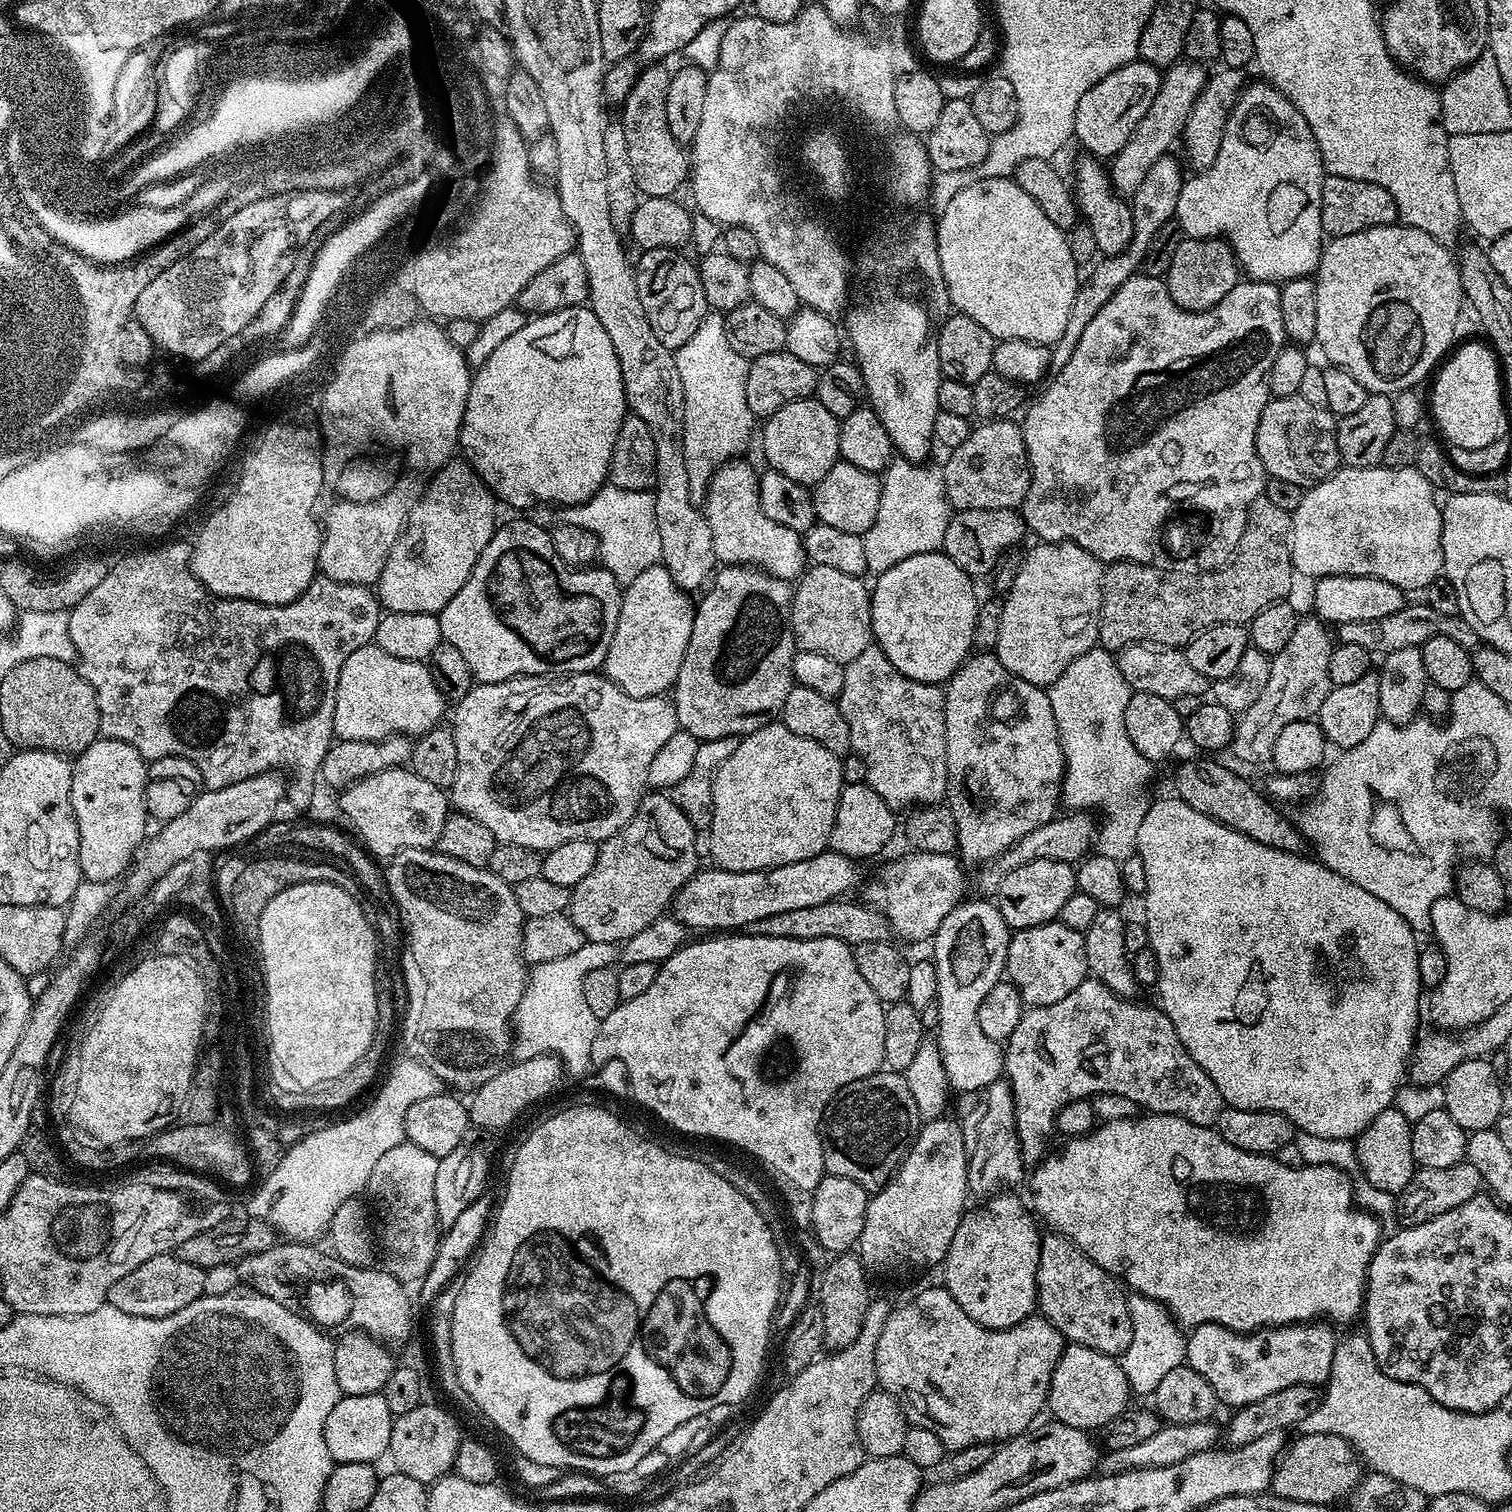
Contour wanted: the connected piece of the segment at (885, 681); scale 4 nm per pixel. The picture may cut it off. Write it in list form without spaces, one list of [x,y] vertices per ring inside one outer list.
[[[875,646],[862,650],[858,658],[844,665],[845,681],[842,682],[842,694],[838,698],[842,718],[846,718],[846,726],[850,726],[850,742],[852,752],[866,762],[867,783],[877,794],[893,808],[893,810],[911,809],[913,806],[925,804],[940,804],[948,795],[948,771],[946,770],[946,726],[944,725],[944,688],[938,684],[923,684],[914,682],[914,678],[906,678],[894,666],[890,666],[890,658],[882,654],[882,650]]]

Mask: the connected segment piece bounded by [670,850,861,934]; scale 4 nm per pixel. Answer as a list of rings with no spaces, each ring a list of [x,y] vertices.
[[[831,850],[790,866],[767,868],[764,872],[731,872],[708,866],[705,872],[704,869],[697,871],[684,883],[682,890],[678,890],[670,912],[686,929],[701,928],[704,934],[744,930],[754,922],[762,922],[762,918],[786,914],[786,910],[803,910],[806,906],[818,906],[818,902],[847,897],[848,891],[861,883],[860,868],[861,865],[849,856]]]

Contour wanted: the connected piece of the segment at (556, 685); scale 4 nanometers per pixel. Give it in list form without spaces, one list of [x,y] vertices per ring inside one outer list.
[[[573,672],[571,674],[561,675],[559,678],[549,678],[546,676],[515,676],[512,680],[503,680],[502,682],[494,682],[493,684],[477,683],[472,689],[465,694],[463,698],[455,701],[454,708],[456,713],[452,716],[450,727],[454,734],[454,742],[458,745],[458,774],[454,774],[454,782],[450,789],[450,804],[453,809],[462,814],[466,814],[470,818],[474,818],[474,822],[482,822],[482,826],[486,826],[486,830],[490,830],[490,834],[494,834],[494,838],[501,844],[513,844],[514,846],[526,846],[530,850],[538,853],[549,852],[554,846],[562,846],[562,842],[574,842],[574,838],[586,838],[603,842],[609,840],[618,830],[622,830],[622,826],[626,826],[626,822],[630,822],[630,818],[634,818],[634,814],[638,810],[641,800],[646,795],[646,789],[649,787],[647,772],[650,770],[650,764],[654,761],[654,756],[658,754],[658,750],[674,737],[678,730],[676,722],[676,705],[671,699],[664,696],[651,696],[650,698],[634,698],[630,694],[626,694],[618,686],[614,686],[614,682],[610,682],[608,677],[595,672]]]

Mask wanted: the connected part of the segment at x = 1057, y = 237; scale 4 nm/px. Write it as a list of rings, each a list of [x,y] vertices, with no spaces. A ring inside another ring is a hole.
[[[1007,176],[986,178],[974,182],[974,186],[966,186],[966,190],[958,190],[958,194],[954,194],[954,198],[950,198],[950,206],[946,206],[946,210],[938,218],[935,230],[938,258],[946,282],[948,300],[956,307],[953,309],[959,315],[974,318],[974,322],[978,322],[978,326],[982,326],[996,340],[1018,338],[1019,340],[1029,340],[1035,344],[1051,346],[1058,338],[1062,338],[1062,330],[1066,330],[1066,322],[1070,319],[1070,306],[1074,306],[1074,294],[1080,287],[1081,277],[1076,276],[1078,265],[1074,262],[1074,254],[1070,254],[1067,235],[1058,226],[1054,226],[1054,222],[1050,222],[1050,218],[1046,218],[1042,206],[1038,206],[1038,202],[1034,202],[1034,198],[1030,198],[1030,194],[1026,194],[1026,190],[1022,190],[1022,186],[1018,186],[1015,179]]]

